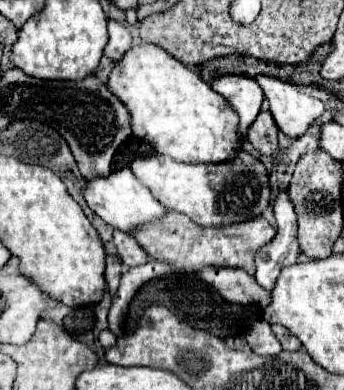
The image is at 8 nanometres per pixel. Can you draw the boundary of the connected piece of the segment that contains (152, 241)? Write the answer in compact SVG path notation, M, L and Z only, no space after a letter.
M166 211L162 221L154 221L154 225L142 225L138 233L130 235L134 235L138 245L142 245L152 259L170 263L180 271L198 273L204 267L238 267L254 275L254 255L262 245L274 239L276 229L264 217L254 217L254 221L242 221L238 225L200 227L182 213Z

